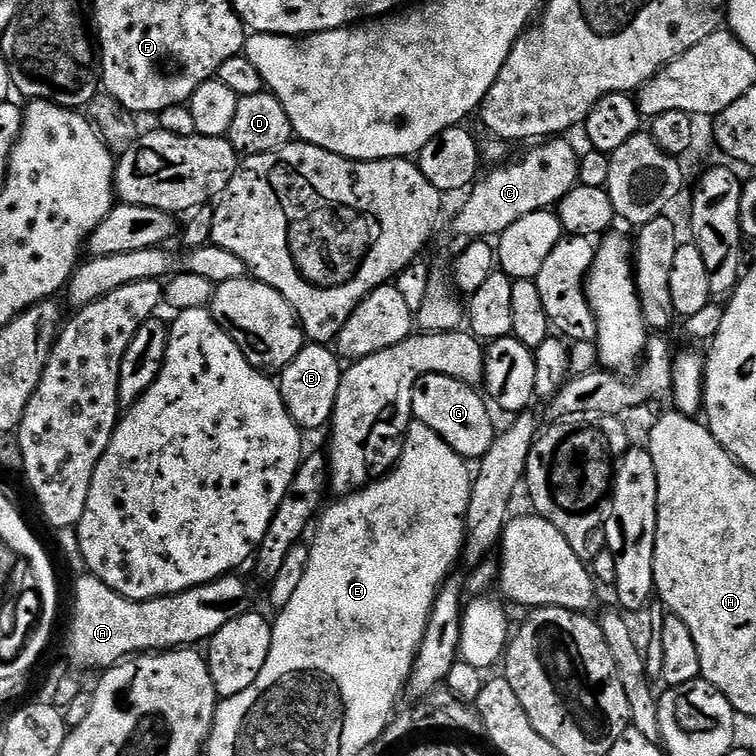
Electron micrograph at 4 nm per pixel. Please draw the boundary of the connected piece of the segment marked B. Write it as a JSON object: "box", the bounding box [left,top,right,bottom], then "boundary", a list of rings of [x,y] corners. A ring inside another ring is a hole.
{"box":[278,342,342,430],"boundary":[[[311,342],[305,343],[304,349],[285,366],[283,372],[279,373],[278,383],[282,394],[282,402],[286,402],[286,410],[290,414],[290,418],[294,418],[294,422],[301,430],[320,428],[323,424],[325,427],[331,421],[334,414],[334,402],[338,398],[341,375],[342,361],[335,351],[327,344],[313,344]]]}

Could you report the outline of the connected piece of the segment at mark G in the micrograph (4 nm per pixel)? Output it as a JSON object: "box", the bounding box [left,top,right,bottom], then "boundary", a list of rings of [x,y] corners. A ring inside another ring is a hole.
{"box":[412,374,498,462],"boundary":[[[426,374],[420,376],[414,386],[412,403],[412,420],[422,426],[430,426],[430,430],[450,446],[450,450],[469,462],[479,462],[498,435],[498,427],[492,421],[493,409],[489,401],[476,391],[473,385],[462,382],[457,376]]]}

